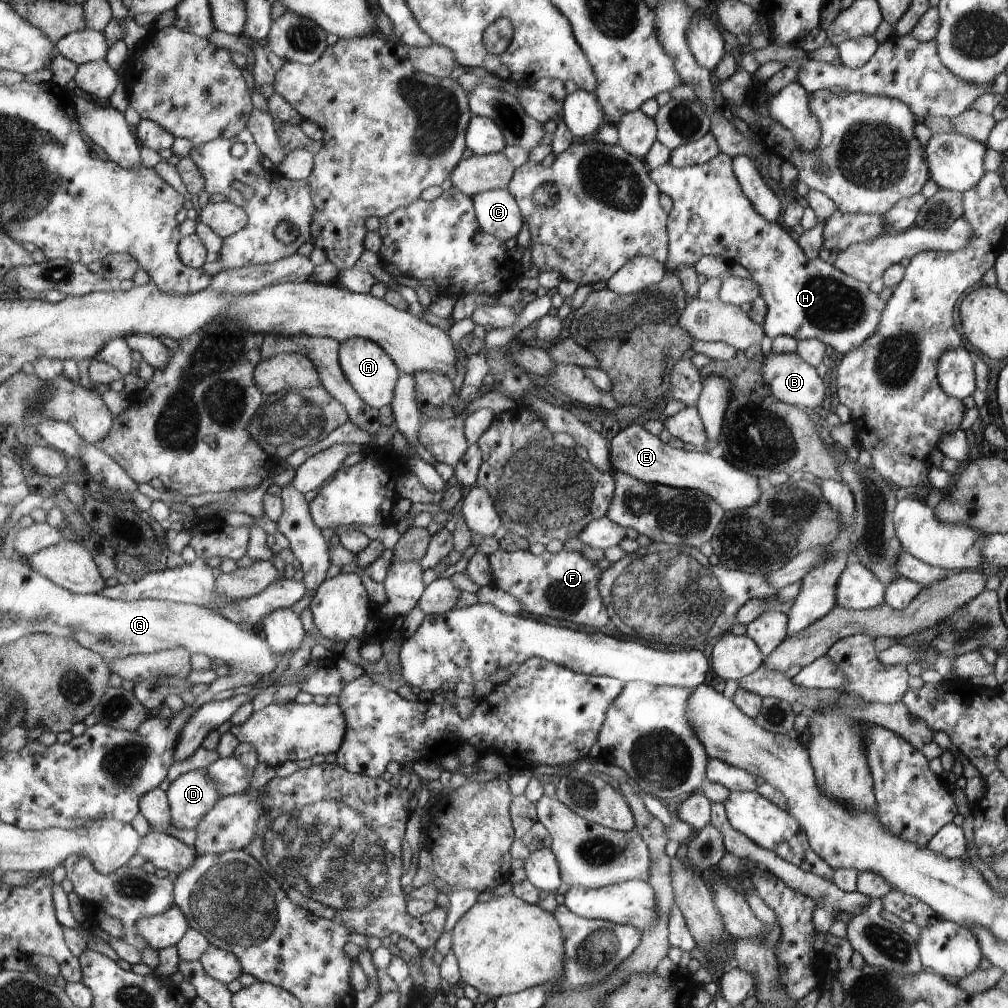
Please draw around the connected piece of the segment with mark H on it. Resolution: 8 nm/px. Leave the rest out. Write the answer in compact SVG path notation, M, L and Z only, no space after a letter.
M719 153L709 163L675 168L664 164L650 172L653 182L661 192L670 196L674 207L670 211L669 238L670 257L664 266L674 270L684 265L694 265L702 256L713 255L724 258L730 265L740 264L750 272L750 278L758 284L760 298L766 301L766 317L762 322L764 333L770 338L792 336L796 340L820 340L825 346L832 346L840 354L848 354L874 335L885 304L879 294L874 294L866 282L858 281L834 268L830 261L810 259L805 250L790 238L788 230L780 223L762 218L752 202L742 194L738 178L732 175L730 159Z

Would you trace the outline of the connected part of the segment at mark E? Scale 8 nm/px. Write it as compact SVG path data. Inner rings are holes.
M637 422L623 424L622 430L610 440L609 446L610 460L615 471L641 482L705 493L716 500L725 512L754 506L763 492L759 478L732 466L728 460L711 456L704 451L687 452L672 448Z

